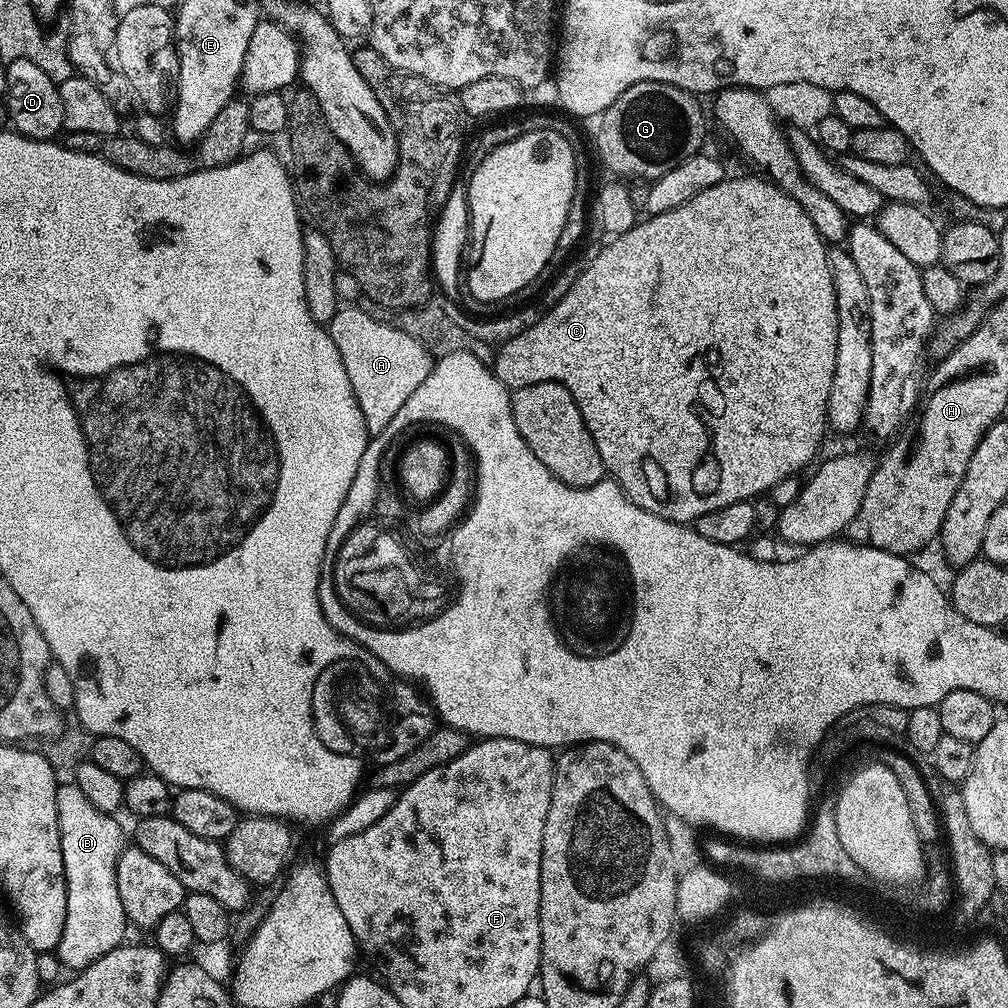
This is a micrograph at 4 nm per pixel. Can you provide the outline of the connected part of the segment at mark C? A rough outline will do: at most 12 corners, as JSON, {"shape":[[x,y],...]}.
{"shape":[[729,175],[495,353],[676,524],[815,458],[830,248]]}

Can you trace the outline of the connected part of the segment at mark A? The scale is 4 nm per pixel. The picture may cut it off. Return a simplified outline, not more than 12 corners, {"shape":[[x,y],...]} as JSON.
{"shape":[[360,308],[326,325],[369,433],[426,382],[429,345]]}

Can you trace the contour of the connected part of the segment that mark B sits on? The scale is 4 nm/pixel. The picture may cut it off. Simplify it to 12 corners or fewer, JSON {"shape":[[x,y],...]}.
{"shape":[[57,783],[66,926],[83,970],[125,943],[117,817]]}

